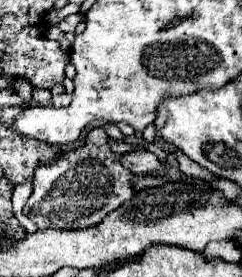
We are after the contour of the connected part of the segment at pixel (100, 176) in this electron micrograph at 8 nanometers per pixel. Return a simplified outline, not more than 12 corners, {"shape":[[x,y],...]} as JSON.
{"shape":[[103,128],[37,166],[37,226],[87,228],[133,198]]}

